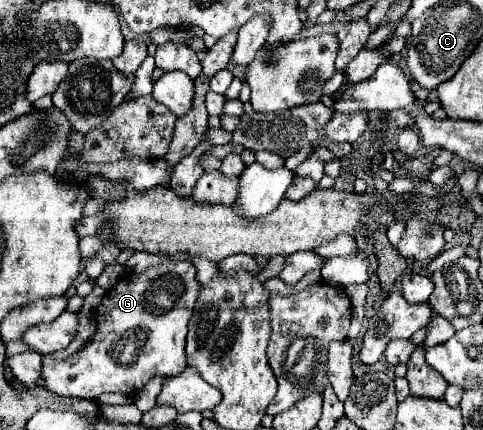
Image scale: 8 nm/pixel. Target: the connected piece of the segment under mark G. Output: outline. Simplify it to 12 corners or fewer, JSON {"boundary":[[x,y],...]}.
{"boundary":[[190,261],[106,291],[62,397],[138,393],[186,369],[200,281]]}

